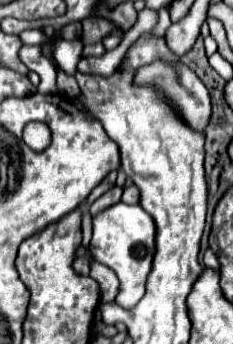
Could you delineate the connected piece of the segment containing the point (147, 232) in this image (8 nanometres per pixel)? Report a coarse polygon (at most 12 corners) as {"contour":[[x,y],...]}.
{"contour":[[124,202],[92,218],[90,252],[134,308],[154,256],[154,220]]}

